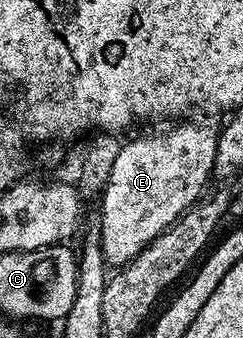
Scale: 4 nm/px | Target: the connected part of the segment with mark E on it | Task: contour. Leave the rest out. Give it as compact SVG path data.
M174 123L171 129L166 129L163 133L150 133L147 137L138 137L135 141L130 141L119 148L116 159L112 163L112 171L108 175L107 189L103 193L102 197L102 215L103 215L103 241L102 249L103 255L107 262L111 266L121 267L127 265L133 257L140 255L140 251L144 251L144 247L148 247L148 243L152 239L156 239L160 234L164 232L170 225L175 225L182 214L187 209L192 208L198 200L207 192L208 186L206 184L212 181L212 174L214 171L214 160L216 159L217 141L219 136L219 130L209 129L206 125L178 125L182 123Z

